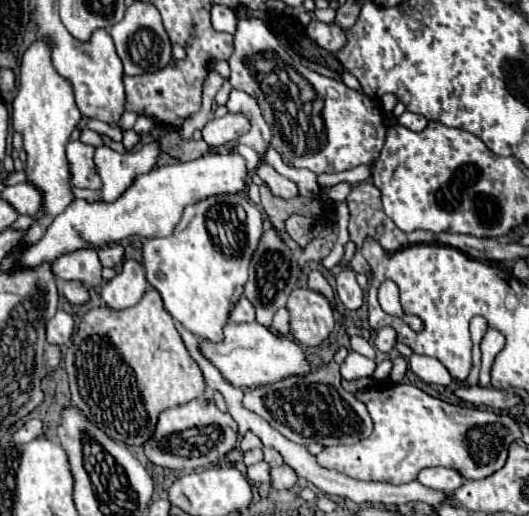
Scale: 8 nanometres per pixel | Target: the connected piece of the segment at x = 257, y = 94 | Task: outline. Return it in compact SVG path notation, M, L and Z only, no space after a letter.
M259 17L239 19L233 45L229 81L235 89L247 91L257 99L265 121L271 125L271 145L281 153L287 165L305 167L321 175L341 173L357 165L373 165L377 161L387 125L373 99L289 57L277 35Z

